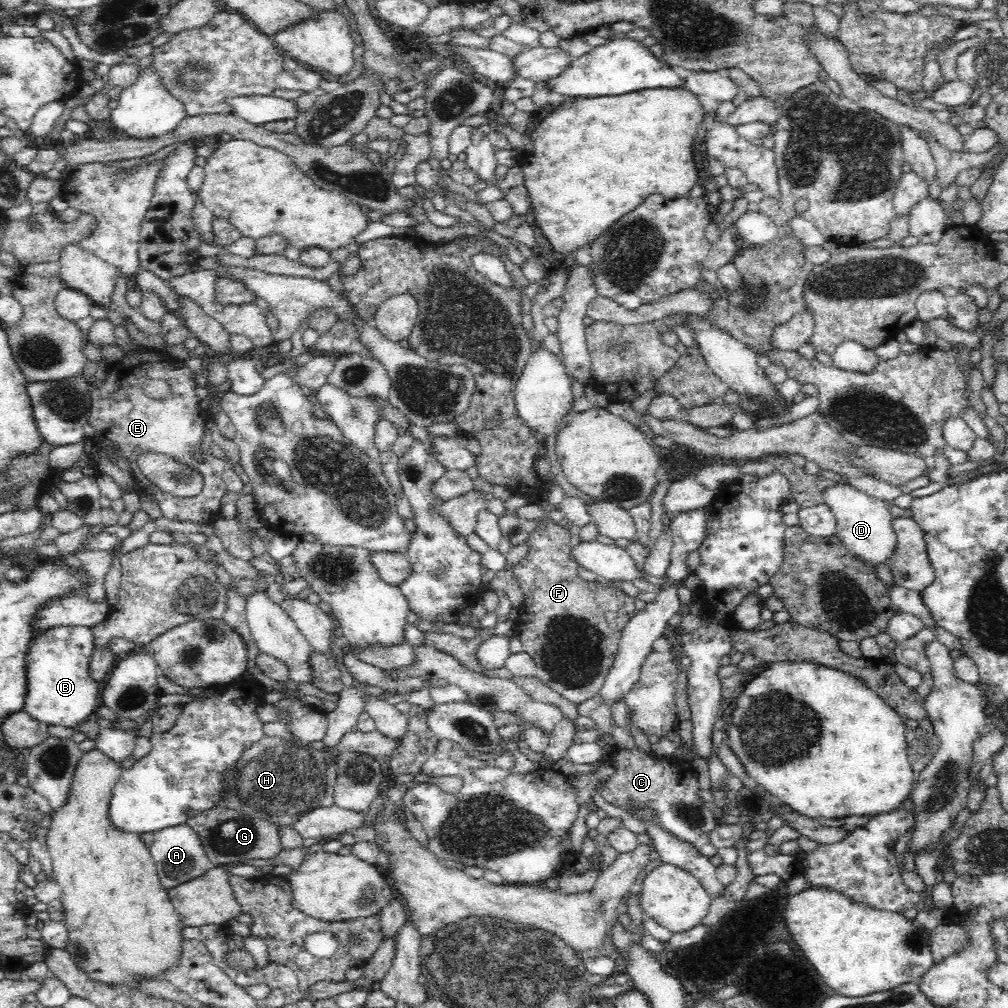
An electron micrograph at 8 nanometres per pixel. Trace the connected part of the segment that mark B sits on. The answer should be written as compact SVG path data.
M62 626L40 631L27 654L28 693L23 711L50 726L76 729L101 704L102 684L90 677L90 656L96 650L94 631L87 627Z

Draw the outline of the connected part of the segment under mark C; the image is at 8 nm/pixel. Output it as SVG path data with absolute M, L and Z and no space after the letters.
M636 746L632 750L617 749L608 761L614 765L614 776L601 788L601 795L610 804L627 810L648 805L656 811L652 821L669 834L694 845L704 856L717 854L709 835L721 821L698 796L700 788L692 761L657 757L655 753L645 753Z

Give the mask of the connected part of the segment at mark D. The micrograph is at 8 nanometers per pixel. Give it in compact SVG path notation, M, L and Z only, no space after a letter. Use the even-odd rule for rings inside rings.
M839 483L826 488L824 503L832 509L837 520L836 536L848 553L855 555L861 562L876 567L879 564L890 566L895 555L897 538L892 528L892 516L884 500L876 499L848 483Z

